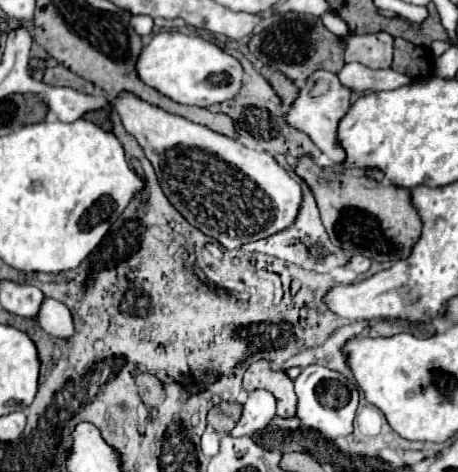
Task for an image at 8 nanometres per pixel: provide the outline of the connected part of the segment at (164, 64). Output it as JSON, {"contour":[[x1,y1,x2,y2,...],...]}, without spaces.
{"contour":[[176,30,156,34,150,44,144,46,136,70,144,84,156,88,166,98,184,106,200,108,210,108,214,104,236,98,244,78,240,62,234,56,226,54,218,44]]}

